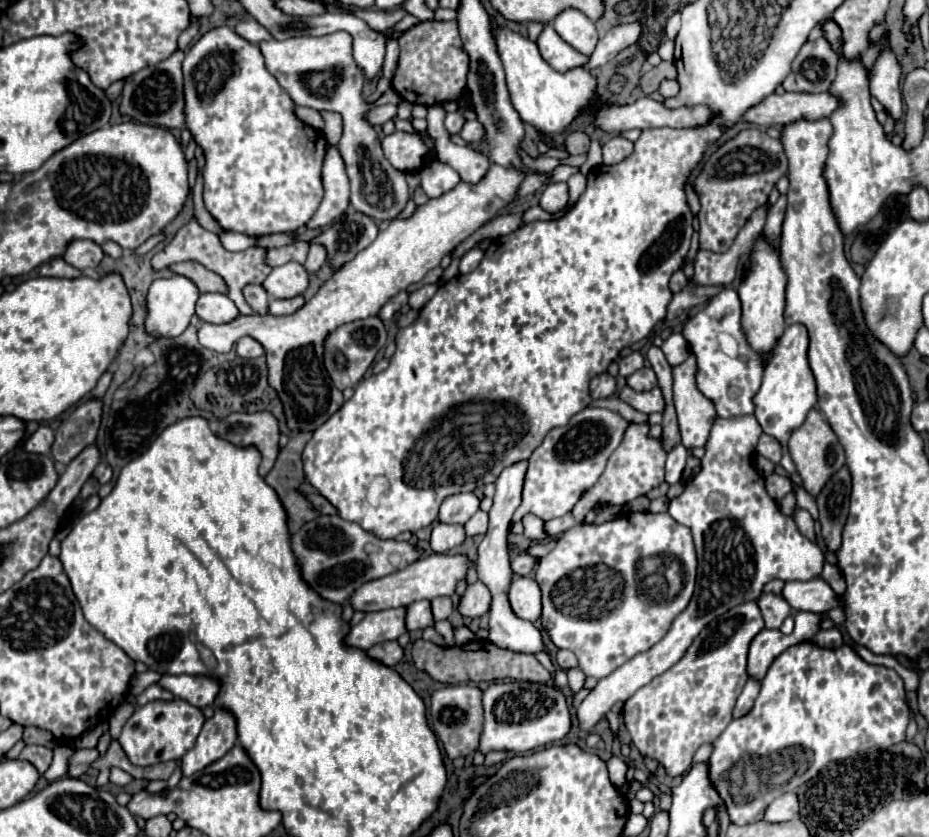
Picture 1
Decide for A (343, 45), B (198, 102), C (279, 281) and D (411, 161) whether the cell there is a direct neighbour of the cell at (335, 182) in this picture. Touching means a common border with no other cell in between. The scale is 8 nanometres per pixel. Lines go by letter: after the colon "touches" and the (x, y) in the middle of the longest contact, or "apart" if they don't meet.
A: touches (346, 175)
B: touches (322, 187)
C: apart
D: apart

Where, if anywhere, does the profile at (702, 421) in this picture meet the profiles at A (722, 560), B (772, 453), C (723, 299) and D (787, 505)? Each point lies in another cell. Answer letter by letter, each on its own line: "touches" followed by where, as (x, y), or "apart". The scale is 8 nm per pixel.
A: touches (709, 431)
B: apart
C: touches (699, 389)
D: apart

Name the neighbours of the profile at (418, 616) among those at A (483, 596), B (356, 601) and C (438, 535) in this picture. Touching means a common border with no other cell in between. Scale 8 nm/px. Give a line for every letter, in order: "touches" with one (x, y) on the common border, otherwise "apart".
A: apart
B: touches (417, 601)
C: apart

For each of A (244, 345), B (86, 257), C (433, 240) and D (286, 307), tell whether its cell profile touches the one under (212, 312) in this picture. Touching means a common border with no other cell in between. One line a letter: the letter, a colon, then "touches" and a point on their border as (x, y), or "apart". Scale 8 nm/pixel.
A: apart
B: apart
C: touches (220, 323)
D: apart

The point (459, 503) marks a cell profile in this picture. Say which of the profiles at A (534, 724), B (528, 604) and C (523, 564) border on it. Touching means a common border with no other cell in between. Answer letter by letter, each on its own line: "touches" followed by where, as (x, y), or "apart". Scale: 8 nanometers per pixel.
A: apart
B: apart
C: apart

